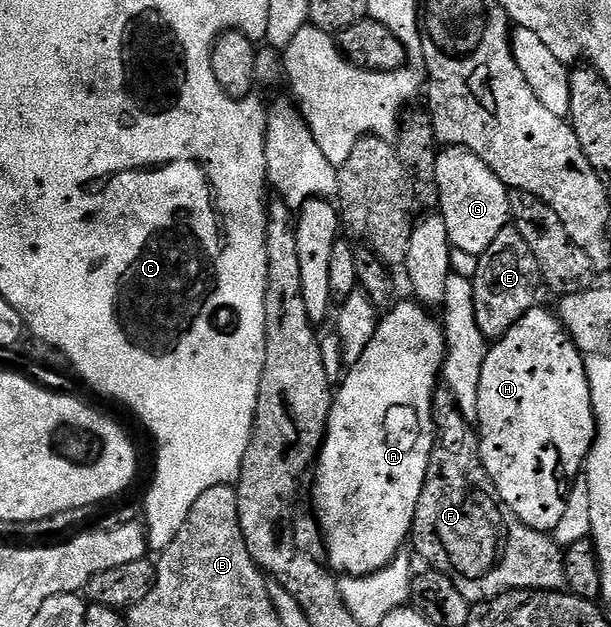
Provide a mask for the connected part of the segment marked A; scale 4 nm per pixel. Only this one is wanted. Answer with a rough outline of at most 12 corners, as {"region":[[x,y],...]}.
{"region":[[399,300],[337,386],[312,477],[324,557],[403,552],[446,331]]}

